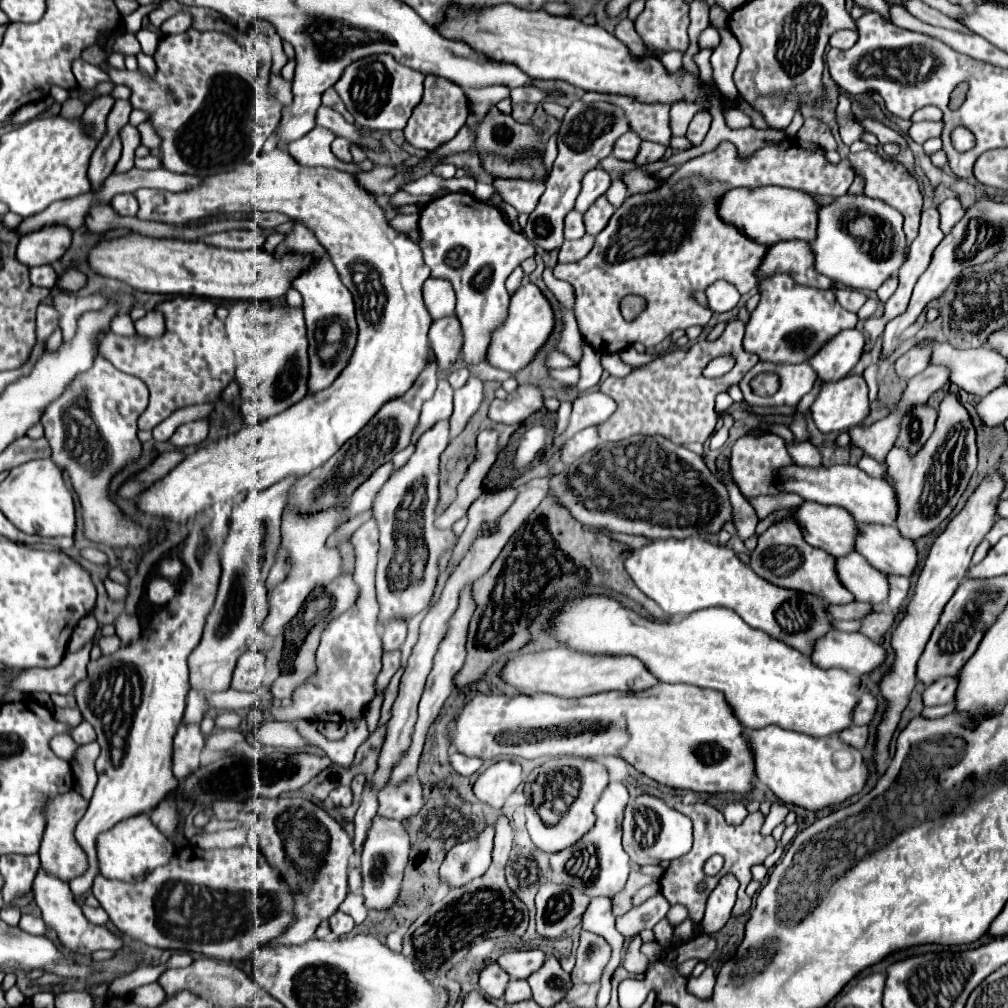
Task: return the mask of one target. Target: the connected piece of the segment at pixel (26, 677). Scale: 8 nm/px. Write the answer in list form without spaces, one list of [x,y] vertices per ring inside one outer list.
[[[94,638],[88,640],[80,650],[66,652],[64,660],[54,668],[20,670],[16,676],[10,678],[8,690],[18,690],[18,692],[26,692],[26,694],[36,694],[36,692],[70,694],[72,688],[76,686],[76,680],[84,678],[92,642],[94,642]]]

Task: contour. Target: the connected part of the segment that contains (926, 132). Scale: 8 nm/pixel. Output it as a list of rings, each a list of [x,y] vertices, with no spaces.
[[[918,122],[918,124],[912,124],[910,126],[908,136],[916,144],[924,144],[928,138],[940,136],[940,126],[942,126],[942,122]]]

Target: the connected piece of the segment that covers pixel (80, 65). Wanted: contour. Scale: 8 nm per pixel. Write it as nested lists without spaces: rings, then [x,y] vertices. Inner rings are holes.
[[[76,60],[76,62],[72,64],[72,72],[74,72],[80,88],[86,88],[86,90],[94,88],[98,82],[108,80],[108,74],[106,74],[102,68],[92,66],[92,64],[84,62],[84,60]]]

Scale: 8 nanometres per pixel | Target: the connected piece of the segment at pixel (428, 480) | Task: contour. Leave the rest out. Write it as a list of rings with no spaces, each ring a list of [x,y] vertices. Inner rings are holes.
[[[440,420],[434,424],[434,428],[424,432],[412,458],[390,476],[374,500],[372,516],[376,518],[380,530],[380,554],[376,570],[380,626],[388,624],[388,620],[394,620],[396,616],[410,620],[428,606],[436,586],[438,558],[458,540],[452,530],[440,532],[434,528],[434,510],[438,504],[438,458],[448,442],[448,420]]]

